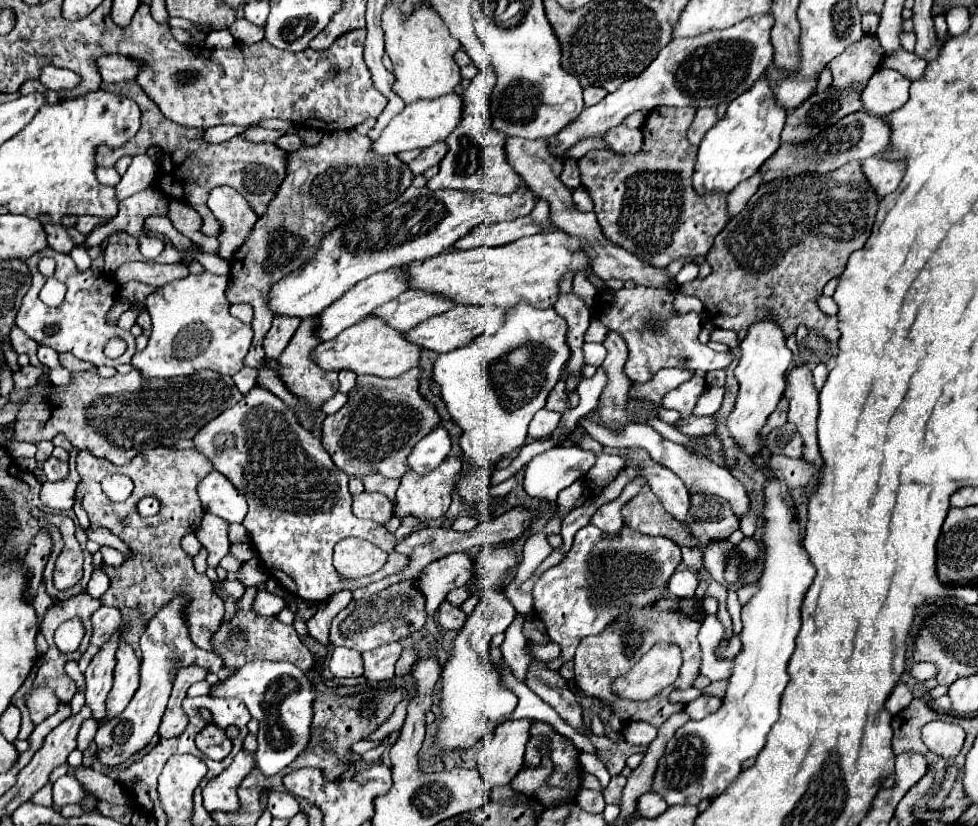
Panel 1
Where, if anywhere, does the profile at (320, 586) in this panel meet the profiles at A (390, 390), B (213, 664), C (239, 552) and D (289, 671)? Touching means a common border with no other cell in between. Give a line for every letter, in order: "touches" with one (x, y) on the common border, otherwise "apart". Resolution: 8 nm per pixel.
A: touches (332, 458)
B: apart
C: touches (253, 547)
D: apart

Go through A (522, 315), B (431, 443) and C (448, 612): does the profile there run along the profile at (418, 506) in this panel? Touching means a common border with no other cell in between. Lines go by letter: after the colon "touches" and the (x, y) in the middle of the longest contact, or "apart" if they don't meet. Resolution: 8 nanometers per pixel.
A: touches (459, 473)
B: touches (430, 470)
C: apart

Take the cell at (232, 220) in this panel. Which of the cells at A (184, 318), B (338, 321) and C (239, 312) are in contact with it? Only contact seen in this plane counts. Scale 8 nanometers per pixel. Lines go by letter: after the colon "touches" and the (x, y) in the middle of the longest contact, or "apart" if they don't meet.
A: apart
B: apart
C: apart

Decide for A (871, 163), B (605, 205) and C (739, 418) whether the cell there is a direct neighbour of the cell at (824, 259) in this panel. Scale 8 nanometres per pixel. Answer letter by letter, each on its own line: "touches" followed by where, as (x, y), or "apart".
A: touches (868, 182)
B: touches (716, 236)
C: touches (762, 320)

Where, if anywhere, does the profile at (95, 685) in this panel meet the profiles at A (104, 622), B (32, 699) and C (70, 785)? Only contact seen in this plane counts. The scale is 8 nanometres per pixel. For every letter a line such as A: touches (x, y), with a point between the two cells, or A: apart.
A: touches (100, 649)
B: apart
C: apart

